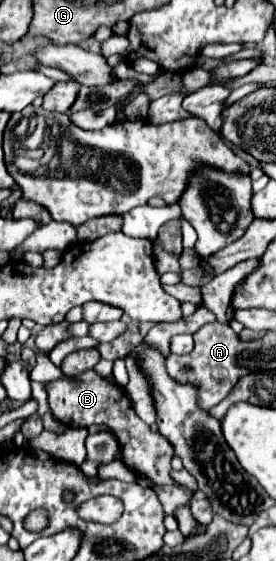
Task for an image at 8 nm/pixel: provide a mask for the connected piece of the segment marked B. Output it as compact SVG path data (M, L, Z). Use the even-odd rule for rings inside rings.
M84 371L76 377L62 377L56 381L50 381L46 385L48 403L54 413L54 417L66 425L66 427L90 427L92 423L104 423L108 425L120 443L122 449L122 461L124 465L136 473L152 479L156 485L170 485L174 483L170 479L170 459L174 455L174 449L166 437L162 437L158 431L152 431L134 411L132 401L124 387L106 381L96 371Z

